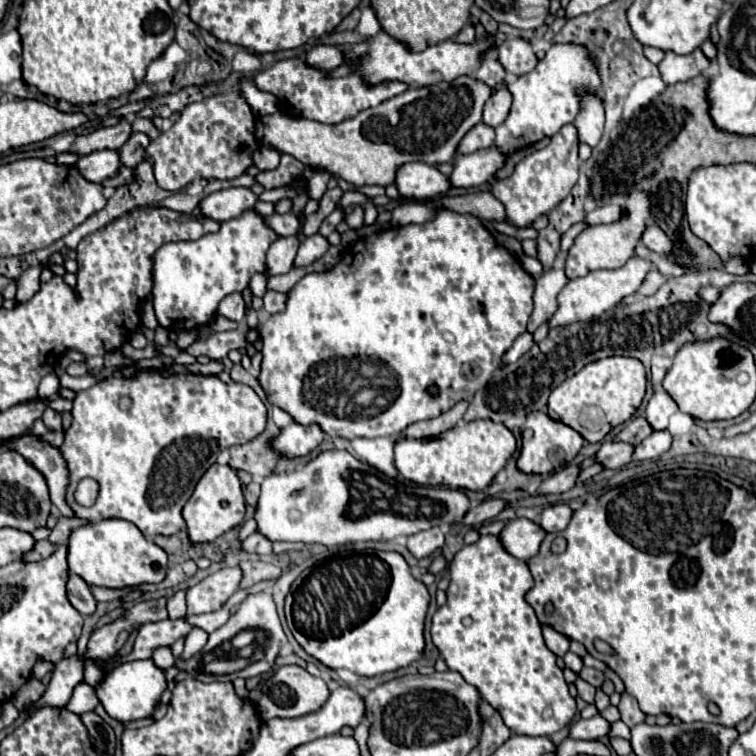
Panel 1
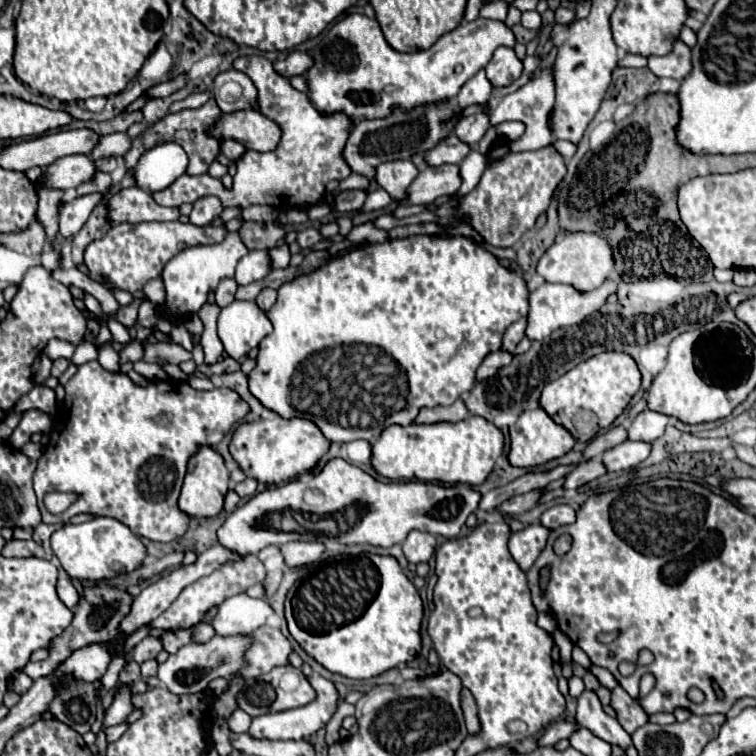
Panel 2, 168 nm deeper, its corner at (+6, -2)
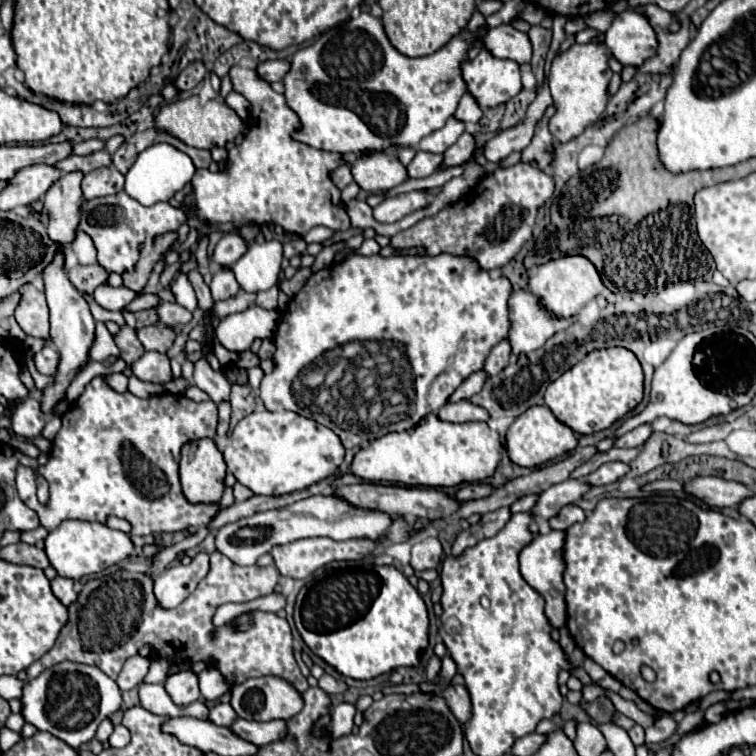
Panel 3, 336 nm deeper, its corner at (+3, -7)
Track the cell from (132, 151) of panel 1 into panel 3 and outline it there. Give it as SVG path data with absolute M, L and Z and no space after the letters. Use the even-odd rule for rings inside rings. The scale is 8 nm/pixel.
M88 139L88 141L80 141L74 145L74 155L90 155L96 151L102 151L106 147L104 141L100 139Z

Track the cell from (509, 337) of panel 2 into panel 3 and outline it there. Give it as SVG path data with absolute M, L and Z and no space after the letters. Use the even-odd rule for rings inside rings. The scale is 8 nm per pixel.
M502 339L488 355L486 359L486 365L484 365L484 371L486 373L500 373L508 361L510 361L510 353L512 353L512 347L510 347L510 341L508 339Z

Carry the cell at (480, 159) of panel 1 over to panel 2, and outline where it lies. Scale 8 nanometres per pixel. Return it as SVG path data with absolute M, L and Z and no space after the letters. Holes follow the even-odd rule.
M443 164L437 168L425 168L419 178L407 188L405 198L399 200L403 206L431 204L441 196L451 196L461 186L459 168L455 164Z

